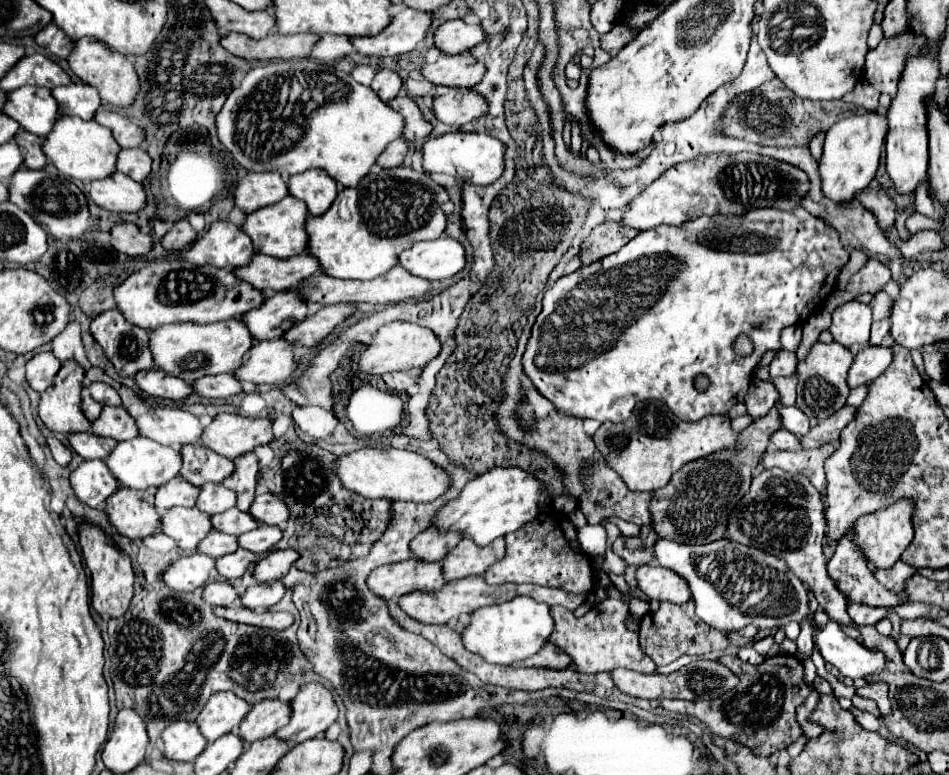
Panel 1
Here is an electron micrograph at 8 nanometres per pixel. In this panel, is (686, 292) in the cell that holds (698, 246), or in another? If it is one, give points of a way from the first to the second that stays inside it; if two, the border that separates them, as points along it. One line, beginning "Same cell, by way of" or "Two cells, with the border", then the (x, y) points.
Same cell, by way of (702, 274)

